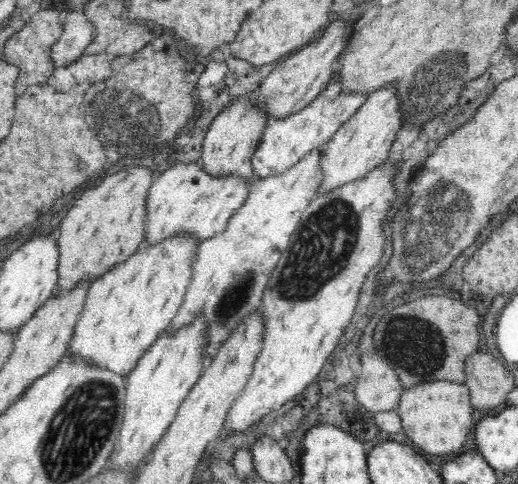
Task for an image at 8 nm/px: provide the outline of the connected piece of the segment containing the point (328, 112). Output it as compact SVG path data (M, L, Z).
M322 94L314 98L312 103L300 112L289 114L281 119L270 119L262 136L262 142L257 147L252 158L253 173L256 178L274 176L294 166L299 158L311 150L329 144L339 126L345 123L367 100L367 94L336 94L328 98Z

